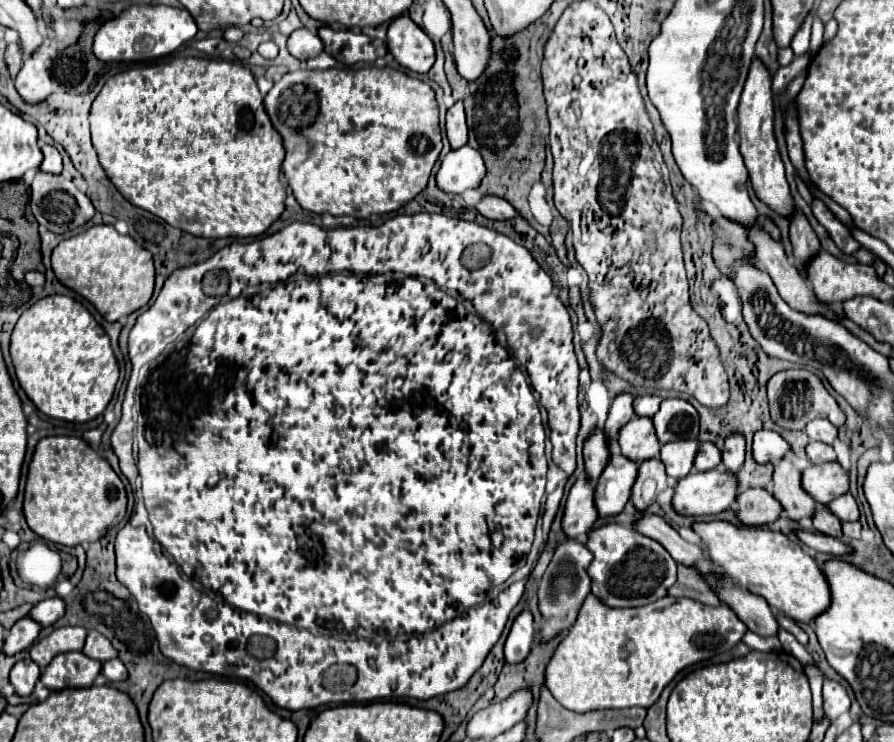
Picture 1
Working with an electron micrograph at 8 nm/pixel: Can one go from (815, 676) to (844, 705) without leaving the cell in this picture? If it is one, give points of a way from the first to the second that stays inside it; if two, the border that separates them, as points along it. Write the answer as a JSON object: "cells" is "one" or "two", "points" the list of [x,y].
{"cells":"two","points":[[825,678],[822,689],[823,710],[825,716]]}

